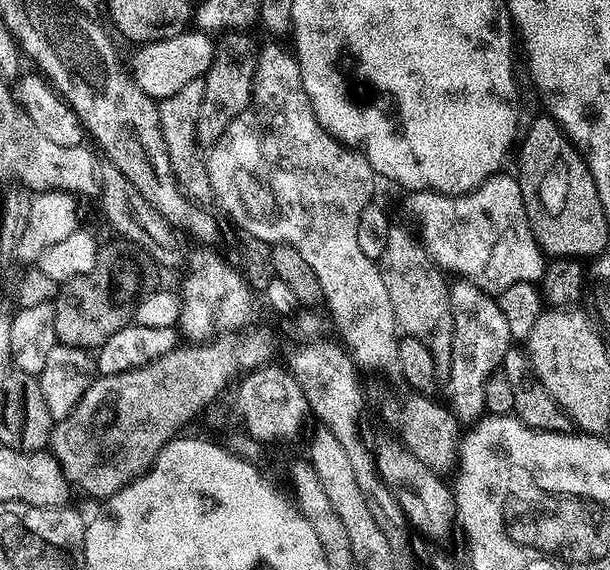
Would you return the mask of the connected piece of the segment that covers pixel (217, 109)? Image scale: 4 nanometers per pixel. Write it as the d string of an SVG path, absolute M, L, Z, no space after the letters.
M229 30L222 33L213 49L212 63L205 73L202 105L199 106L199 118L196 119L198 143L210 148L222 136L227 126L250 104L253 96L253 82L257 70L258 44L241 30Z

